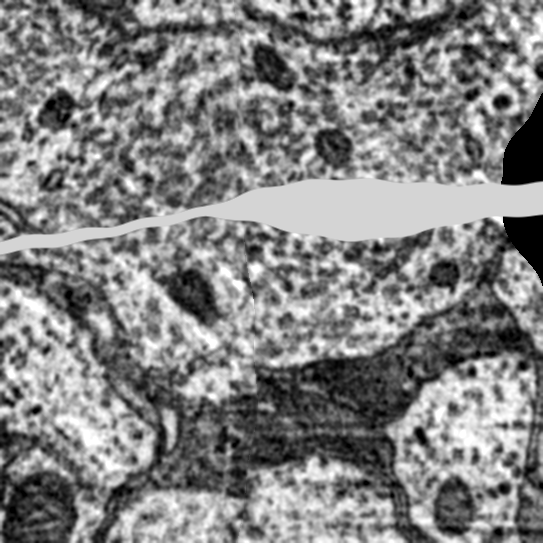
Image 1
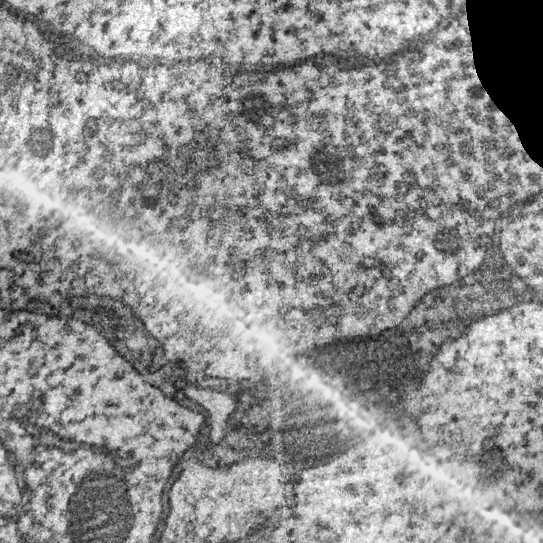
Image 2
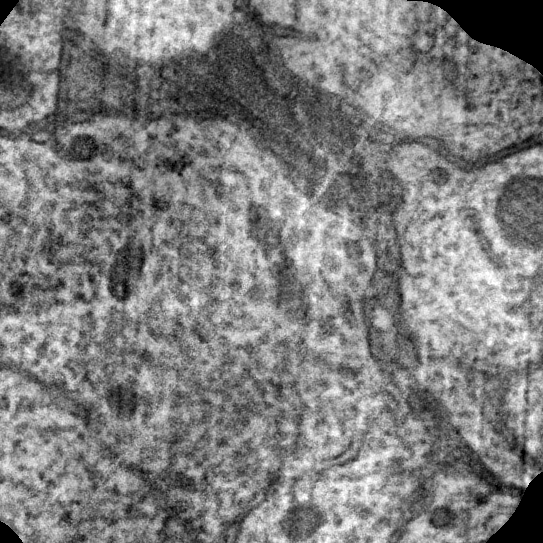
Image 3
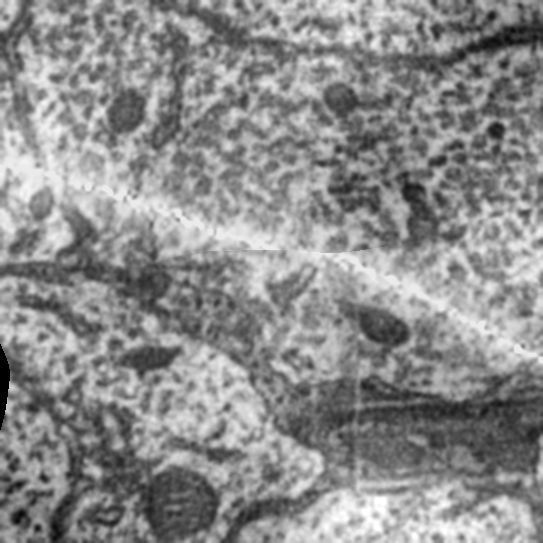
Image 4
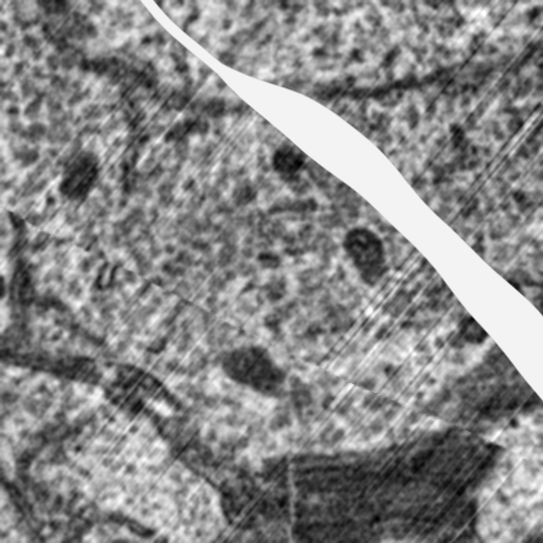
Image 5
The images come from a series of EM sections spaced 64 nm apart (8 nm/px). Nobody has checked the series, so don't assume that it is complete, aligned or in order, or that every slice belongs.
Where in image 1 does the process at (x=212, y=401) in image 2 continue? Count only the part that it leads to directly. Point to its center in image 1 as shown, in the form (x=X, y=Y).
(x=170, y=418)

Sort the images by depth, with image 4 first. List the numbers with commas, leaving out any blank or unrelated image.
4, 3, 5, 1, 2

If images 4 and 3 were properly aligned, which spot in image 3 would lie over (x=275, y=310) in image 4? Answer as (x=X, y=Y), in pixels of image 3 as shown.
(x=337, y=305)

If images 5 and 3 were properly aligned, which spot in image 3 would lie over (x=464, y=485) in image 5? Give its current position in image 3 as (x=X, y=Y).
(x=210, y=66)

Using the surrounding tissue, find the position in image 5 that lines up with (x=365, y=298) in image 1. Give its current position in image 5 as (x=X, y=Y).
(x=395, y=350)

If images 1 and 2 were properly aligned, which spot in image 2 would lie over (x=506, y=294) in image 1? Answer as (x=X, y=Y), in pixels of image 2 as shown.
(x=516, y=259)

